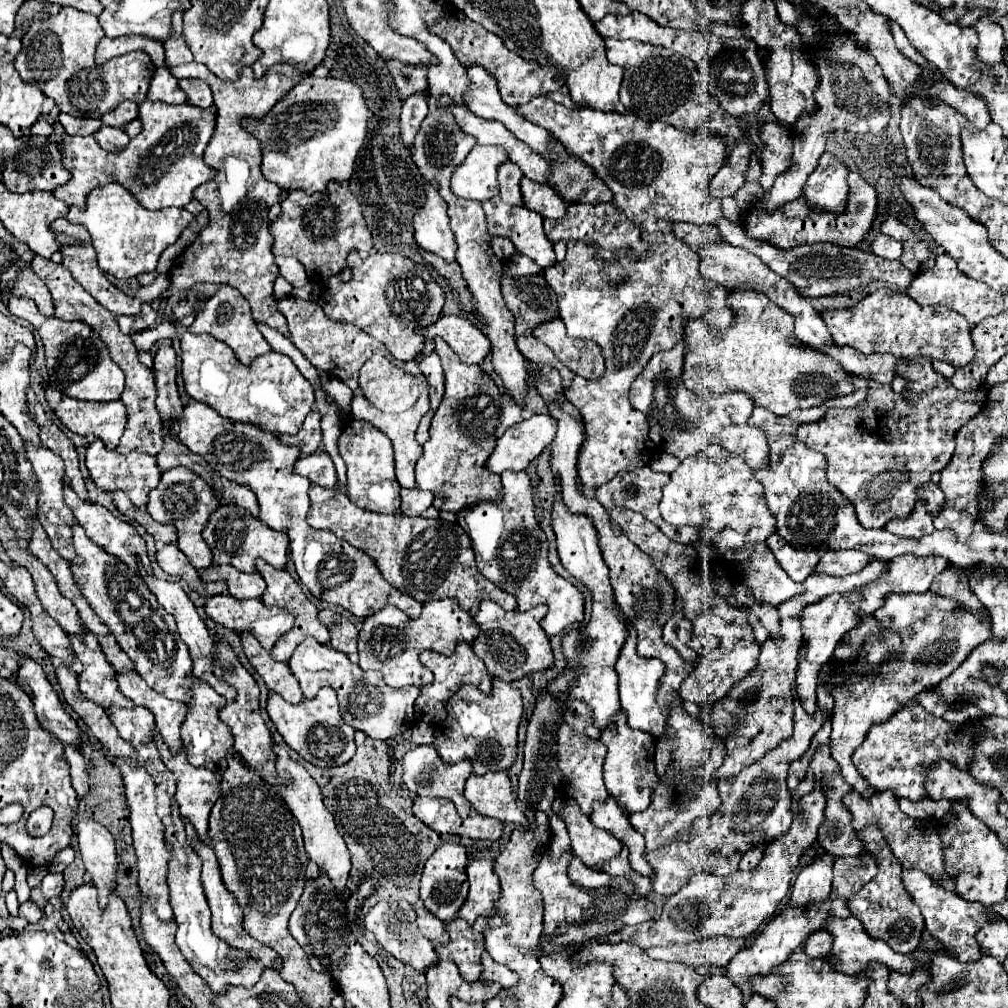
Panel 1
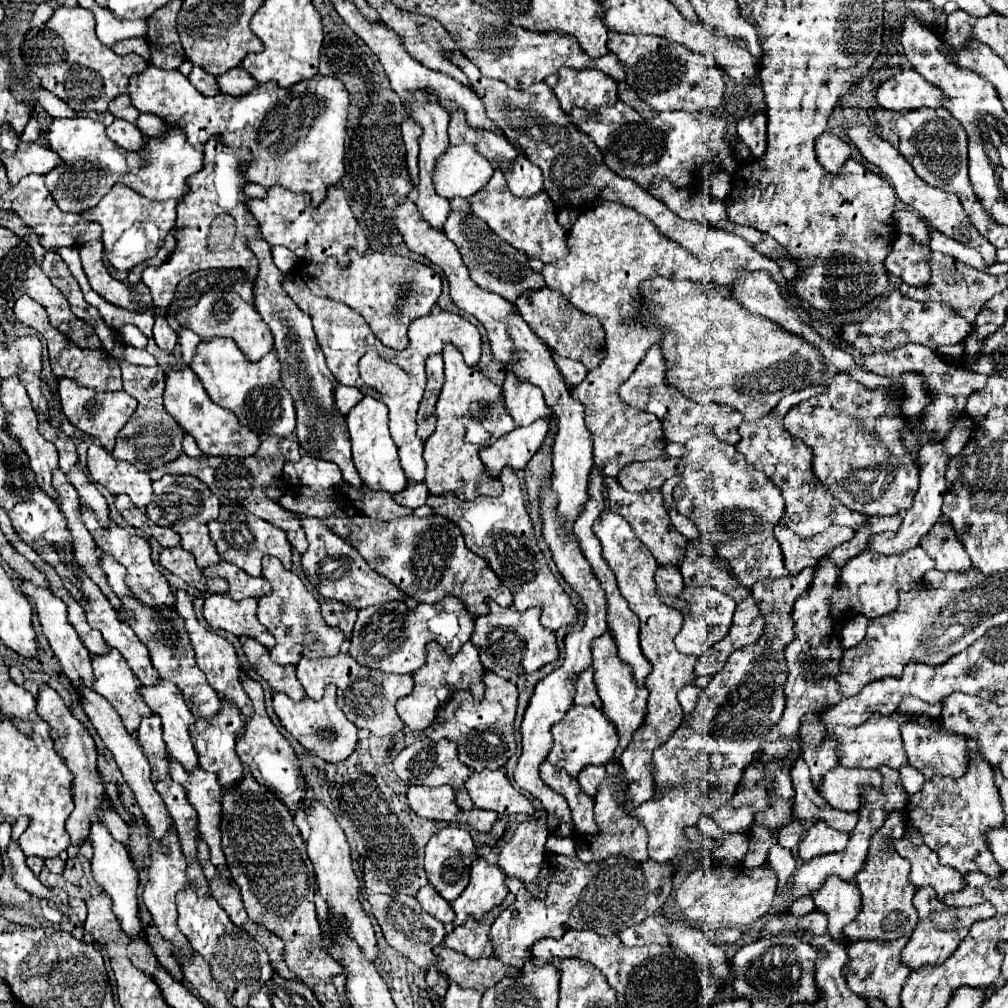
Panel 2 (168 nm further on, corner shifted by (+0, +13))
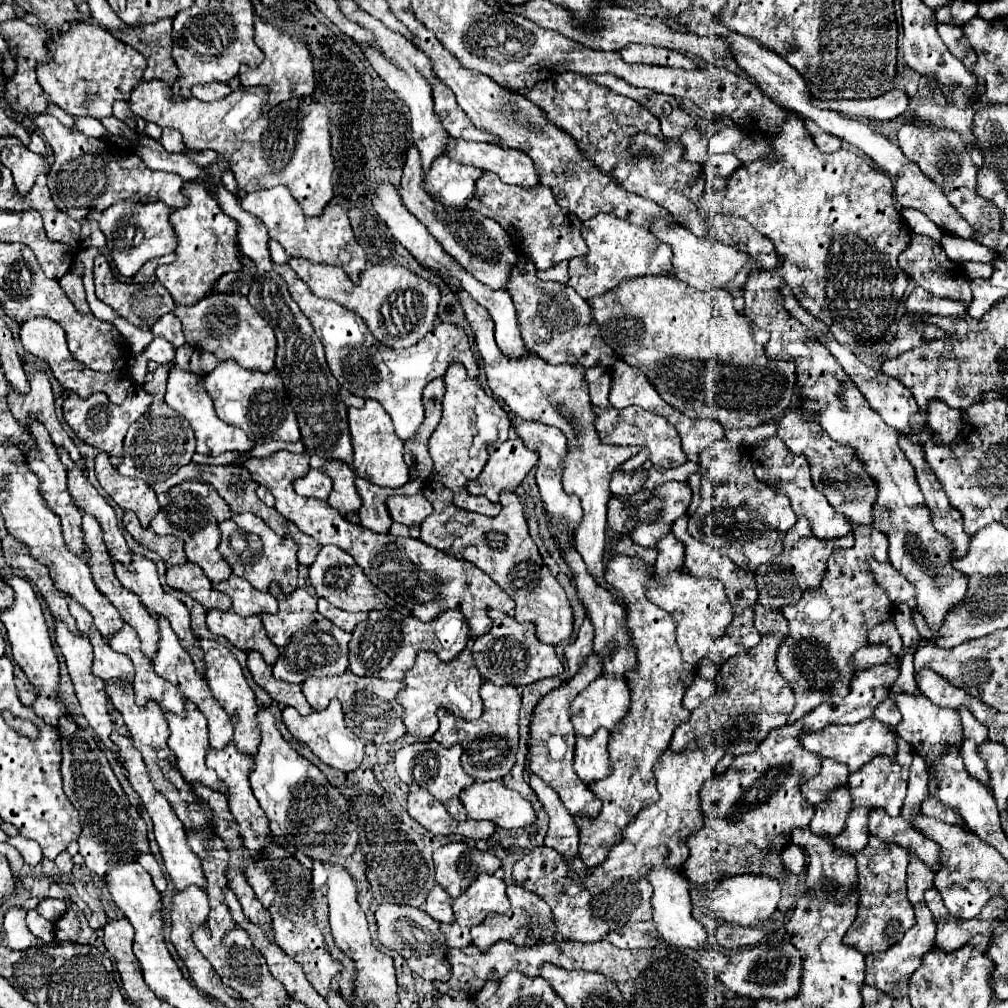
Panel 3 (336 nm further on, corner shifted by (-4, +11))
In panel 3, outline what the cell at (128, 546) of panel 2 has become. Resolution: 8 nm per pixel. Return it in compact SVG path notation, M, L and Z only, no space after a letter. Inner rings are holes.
M133 554L133 556L131 556L131 564L125 566L125 564L119 564L117 560L113 560L113 568L115 568L115 574L117 574L117 578L121 580L121 584L139 596L141 604L149 610L149 614L165 616L165 618L171 622L173 632L175 632L175 634L179 636L179 640L183 642L185 650L189 650L189 654L191 654L191 658L193 658L197 670L199 670L199 672L205 672L205 666L203 666L203 652L201 652L201 650L193 650L193 646L197 644L197 640L195 640L195 634L193 634L191 624L189 624L189 610L185 608L185 604L183 604L181 600L177 600L173 594L169 594L169 592L163 590L163 586L161 586L161 582L159 582L159 576L157 576L157 566L155 566L155 562L149 560L149 558L145 558L145 556L141 556L141 554Z

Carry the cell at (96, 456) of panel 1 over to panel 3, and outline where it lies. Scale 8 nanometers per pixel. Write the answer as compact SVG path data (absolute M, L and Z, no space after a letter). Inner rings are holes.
M99 452L95 458L95 474L103 490L117 502L123 510L133 510L141 522L141 526L149 526L151 518L157 514L159 504L153 488L135 478L121 476L109 462L105 452Z

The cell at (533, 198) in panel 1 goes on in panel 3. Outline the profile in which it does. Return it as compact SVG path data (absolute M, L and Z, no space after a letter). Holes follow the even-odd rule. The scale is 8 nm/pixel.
M451 138L447 144L447 154L461 164L495 172L505 184L517 184L523 188L539 184L533 162L525 156L525 152L507 150L497 144L479 144Z

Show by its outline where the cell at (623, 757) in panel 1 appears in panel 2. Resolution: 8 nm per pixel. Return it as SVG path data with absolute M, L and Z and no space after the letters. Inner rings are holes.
M607 630L605 634L601 634L599 638L595 638L595 642L591 642L591 654L593 654L593 668L595 668L595 684L599 690L599 696L603 700L603 712L605 716L615 722L617 726L617 734L619 734L619 746L615 750L615 762L619 762L619 754L629 746L633 732L643 724L645 714L647 714L647 696L649 692L639 686L633 680L633 670L631 666L625 666L625 662L621 662L619 654L617 654L617 646L615 646L615 638L613 634Z

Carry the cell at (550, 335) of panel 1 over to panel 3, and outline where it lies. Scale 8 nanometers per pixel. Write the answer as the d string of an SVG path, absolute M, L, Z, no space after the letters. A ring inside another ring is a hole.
M521 256L507 284L507 292L517 308L517 318L527 348L549 364L571 364L581 368L599 366L611 370L619 356L615 356L613 348L601 338L599 326L591 314L591 306L575 292L575 288L561 282L541 282L535 272L535 264Z

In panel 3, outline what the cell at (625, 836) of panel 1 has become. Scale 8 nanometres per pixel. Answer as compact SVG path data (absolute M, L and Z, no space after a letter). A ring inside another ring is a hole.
M599 728L591 738L579 738L575 744L575 772L585 784L597 782L611 774L611 760L607 752L609 732Z

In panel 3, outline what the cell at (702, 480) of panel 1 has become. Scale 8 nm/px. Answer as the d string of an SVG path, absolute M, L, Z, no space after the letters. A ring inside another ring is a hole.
M729 440L715 442L703 450L699 466L703 474L701 506L689 518L691 536L727 554L739 568L755 574L761 564L783 552L781 534L797 522L787 496L759 482L753 474L749 454Z

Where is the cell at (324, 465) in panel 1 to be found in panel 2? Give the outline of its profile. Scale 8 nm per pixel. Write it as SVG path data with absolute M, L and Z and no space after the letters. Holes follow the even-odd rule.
M309 454L301 456L299 462L285 462L283 478L289 484L293 484L293 486L307 486L311 490L329 490L329 488L335 488L335 486L339 486L343 482L339 466L335 466L333 462L325 462L325 460L319 460L319 458L311 458Z

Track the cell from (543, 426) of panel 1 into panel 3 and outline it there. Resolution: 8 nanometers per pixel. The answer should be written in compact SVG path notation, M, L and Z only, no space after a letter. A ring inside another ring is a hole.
M519 438L501 444L495 442L489 446L489 460L479 474L479 480L469 482L467 490L475 496L483 494L491 502L497 502L501 490L515 490L537 460L539 454L529 450Z

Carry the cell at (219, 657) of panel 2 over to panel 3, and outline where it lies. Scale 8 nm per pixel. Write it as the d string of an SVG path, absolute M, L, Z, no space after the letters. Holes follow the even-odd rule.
M199 638L199 646L203 648L205 652L205 678L207 678L207 684L213 692L213 698L225 708L225 712L229 714L233 726L235 726L235 736L233 736L233 742L237 744L237 748L241 752L247 752L247 754L255 754L257 748L259 748L259 728L257 728L257 720L255 720L255 714L259 710L259 704L255 700L255 694L253 690L249 688L245 676L243 676L243 670L235 658L235 654L219 644L217 640L205 640L205 638Z

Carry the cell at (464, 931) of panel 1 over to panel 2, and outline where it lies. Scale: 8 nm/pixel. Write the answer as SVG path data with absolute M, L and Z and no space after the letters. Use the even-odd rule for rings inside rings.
M469 920L463 926L457 926L451 934L447 934L445 944L475 960L481 956L493 956L493 944L489 938L489 930L491 930L491 922Z

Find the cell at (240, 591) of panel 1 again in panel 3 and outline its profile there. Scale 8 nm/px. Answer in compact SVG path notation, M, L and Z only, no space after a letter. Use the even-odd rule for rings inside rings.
M231 574L223 582L213 582L215 590L221 590L231 596L233 600L233 612L239 616L251 616L251 614L263 614L263 612L277 612L277 600L269 592L259 592L253 588L247 580Z

